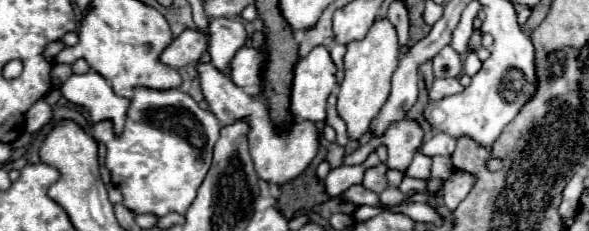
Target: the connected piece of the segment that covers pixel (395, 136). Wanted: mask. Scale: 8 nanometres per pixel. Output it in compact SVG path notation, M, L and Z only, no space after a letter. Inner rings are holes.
M403 120L395 126L391 126L385 136L375 137L370 131L363 136L367 136L369 140L359 146L353 154L345 156L343 158L343 164L351 166L351 164L361 164L369 152L373 152L379 144L385 144L387 150L389 150L389 158L387 158L387 166L393 168L393 170L399 170L401 174L407 172L411 160L413 160L413 154L419 150L421 146L421 140L423 140L423 130L419 124L415 122L409 122L409 120Z

